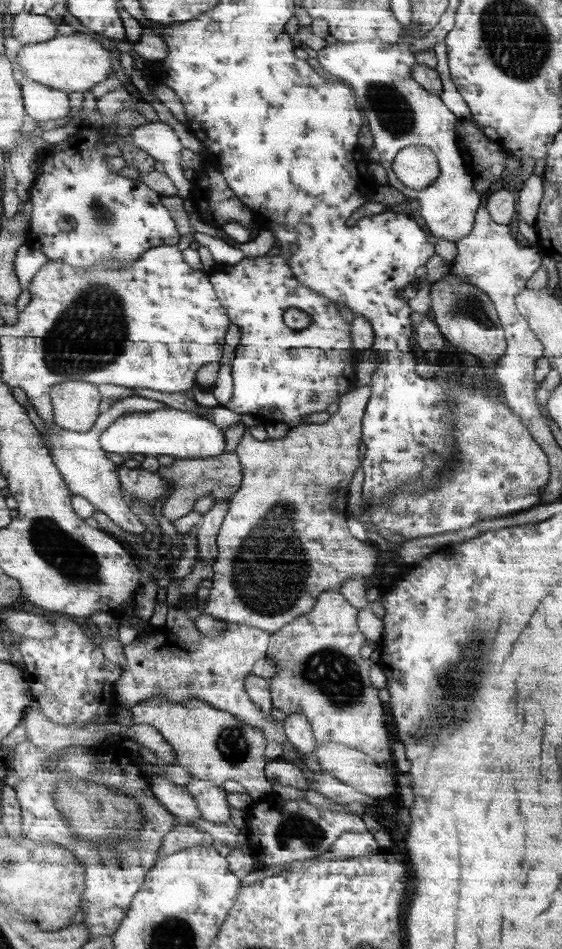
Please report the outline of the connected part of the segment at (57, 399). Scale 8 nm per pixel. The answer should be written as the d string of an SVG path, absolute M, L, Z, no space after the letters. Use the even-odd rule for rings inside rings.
M69 380L51 390L57 426L73 434L85 434L95 428L101 418L99 386L83 380Z

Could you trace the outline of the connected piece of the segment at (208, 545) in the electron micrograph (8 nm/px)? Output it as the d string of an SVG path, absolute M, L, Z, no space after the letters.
M217 500L211 510L201 518L199 524L199 558L213 566L215 558L219 558L219 532L229 514L231 500Z

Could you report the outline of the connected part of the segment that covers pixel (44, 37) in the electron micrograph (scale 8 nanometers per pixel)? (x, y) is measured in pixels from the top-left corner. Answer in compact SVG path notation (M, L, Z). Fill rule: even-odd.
M21 12L13 16L13 32L11 36L19 40L23 46L25 44L41 44L57 38L57 24L49 16L41 14L31 14L31 12Z

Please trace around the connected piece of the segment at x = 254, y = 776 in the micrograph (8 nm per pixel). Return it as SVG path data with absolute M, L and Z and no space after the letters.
M155 696L139 706L129 708L137 724L155 726L177 752L177 764L185 768L195 780L213 780L223 786L227 780L237 780L251 794L255 802L271 796L273 782L267 778L267 746L271 744L263 730L243 722L235 714L227 714L191 698L185 702L171 702L167 696Z

